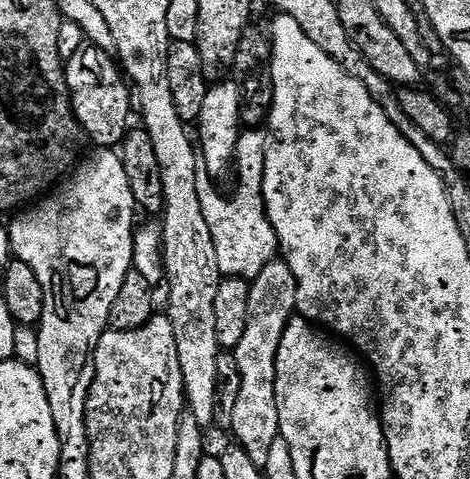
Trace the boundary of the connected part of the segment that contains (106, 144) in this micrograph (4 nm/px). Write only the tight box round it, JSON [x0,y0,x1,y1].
[57,21,133,148]

